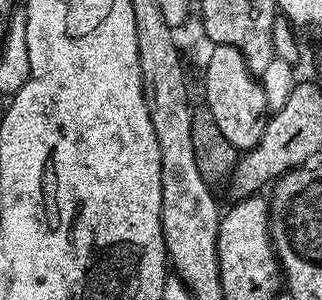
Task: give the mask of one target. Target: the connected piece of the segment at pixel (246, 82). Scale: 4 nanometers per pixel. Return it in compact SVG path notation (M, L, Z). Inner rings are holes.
M219 43L209 48L210 56L206 59L206 97L204 104L212 111L220 130L227 137L239 152L245 153L251 151L260 141L260 137L266 128L266 120L268 118L268 110L266 111L266 91L261 87L259 76L253 75L248 69L248 65L244 61L244 57L240 53L240 49L236 49L227 43Z

